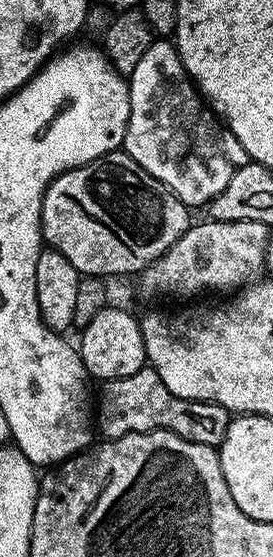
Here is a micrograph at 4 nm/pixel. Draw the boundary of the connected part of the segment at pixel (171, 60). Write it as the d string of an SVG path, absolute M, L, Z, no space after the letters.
M152 40L145 55L141 55L141 63L137 63L137 67L133 67L129 74L129 84L131 110L121 146L122 152L129 154L139 166L149 171L149 175L162 183L182 205L210 206L211 201L217 199L225 187L229 187L229 179L233 179L235 172L248 164L245 147L237 143L237 135L233 135L233 131L209 108L195 82L187 76L179 52L170 40Z

